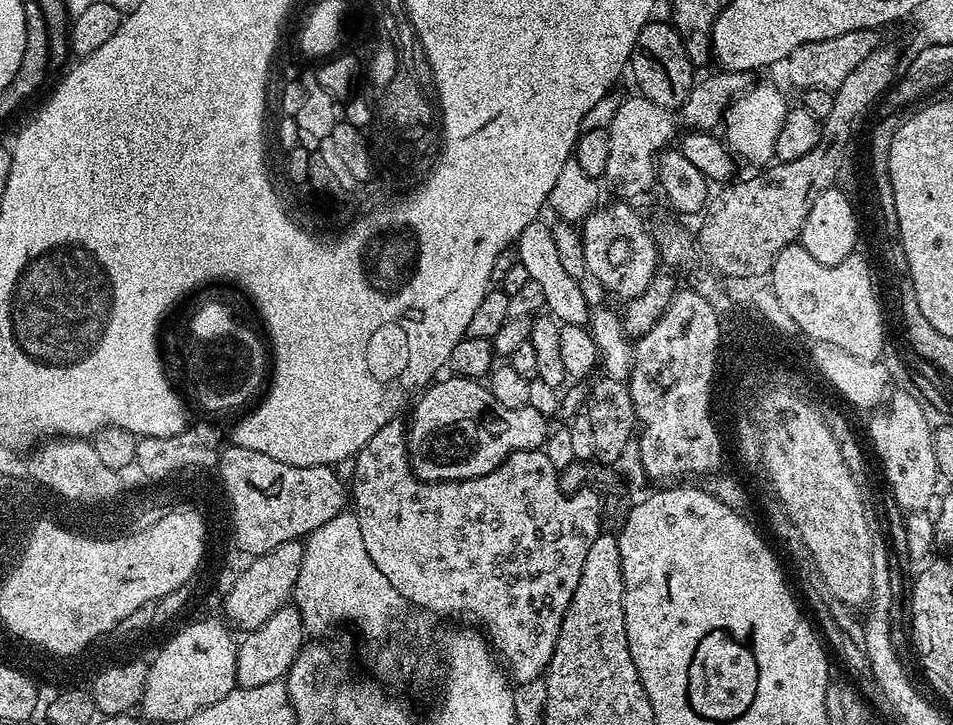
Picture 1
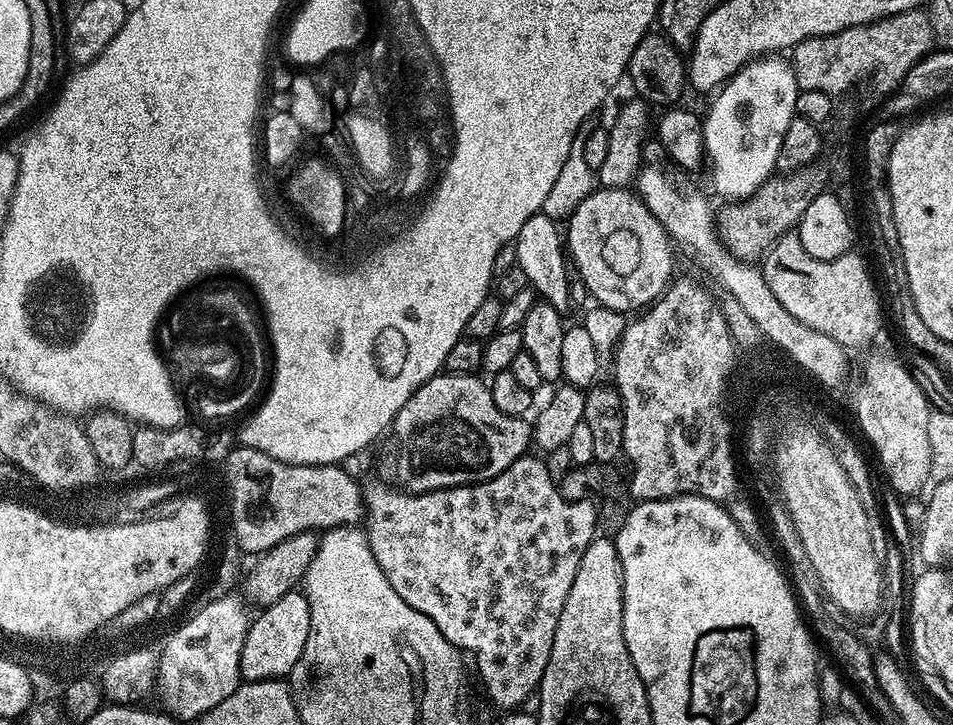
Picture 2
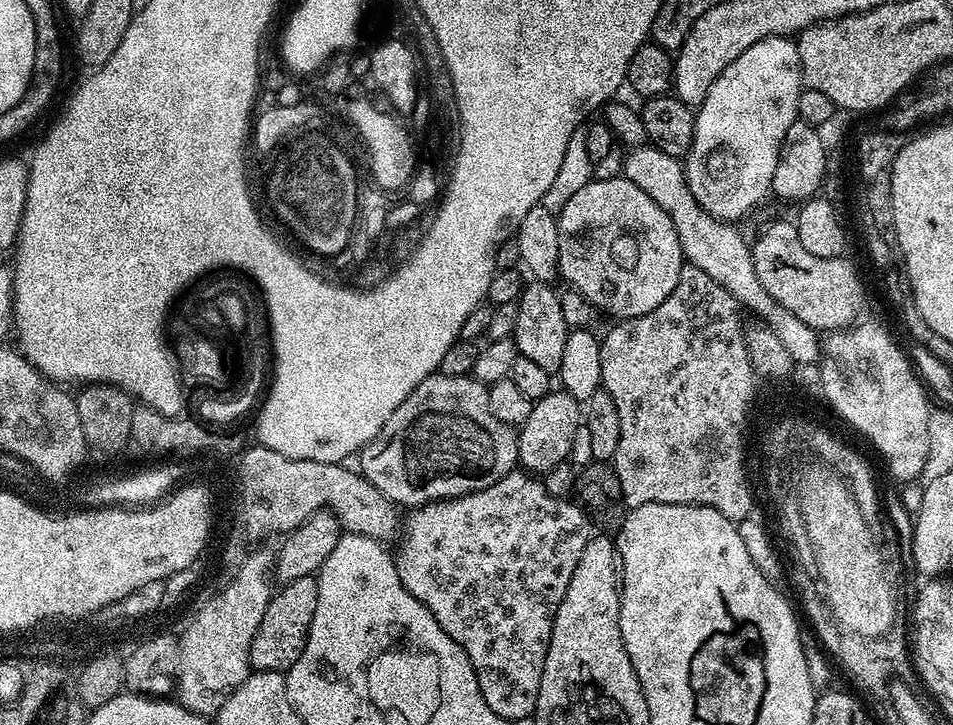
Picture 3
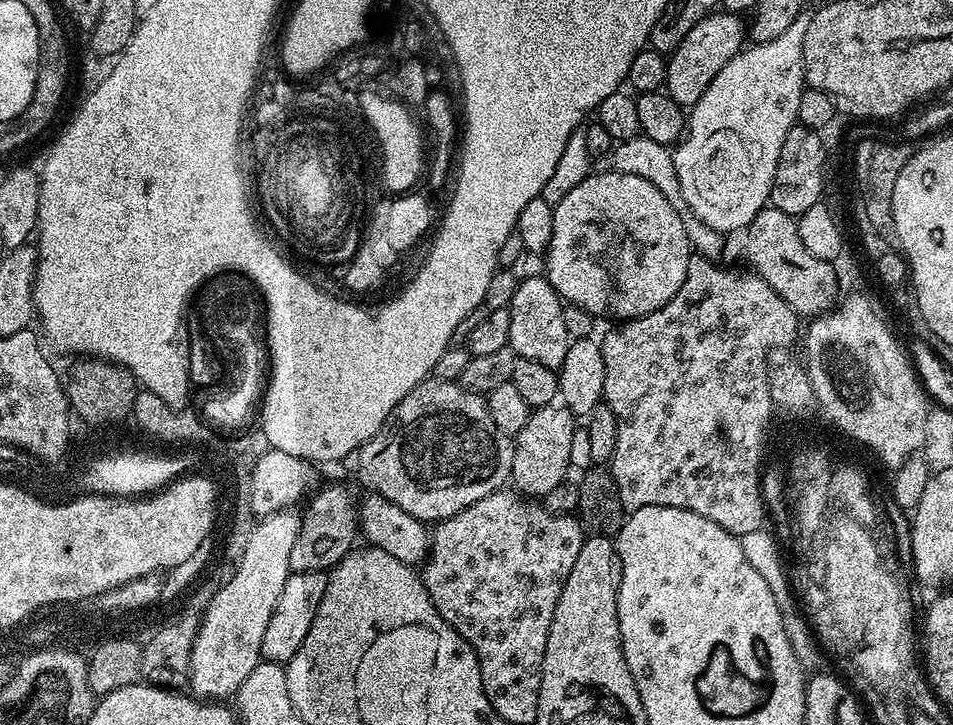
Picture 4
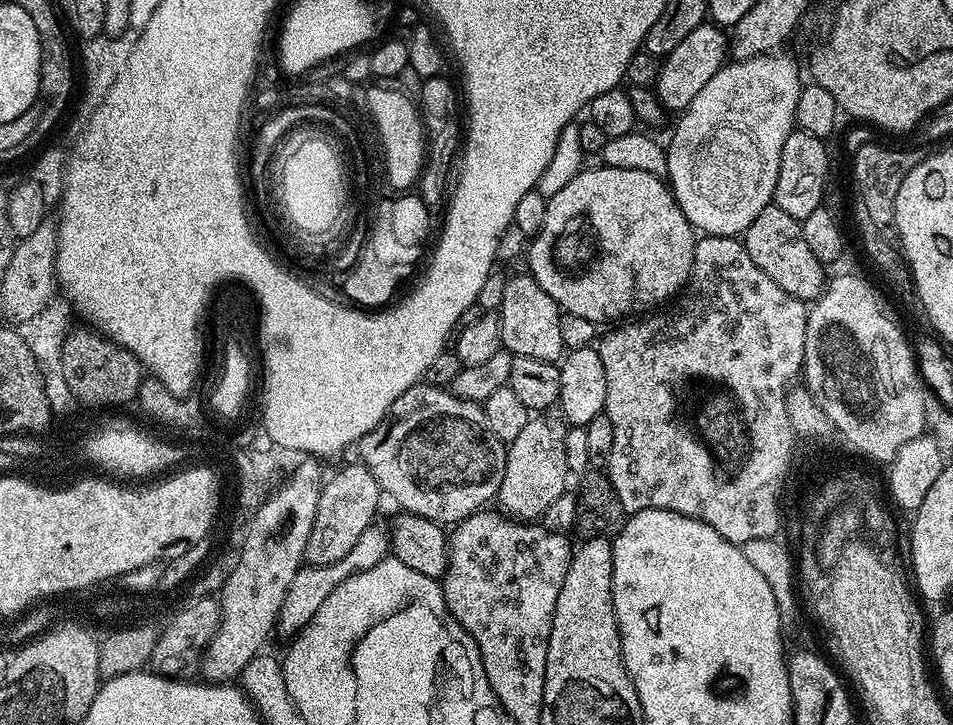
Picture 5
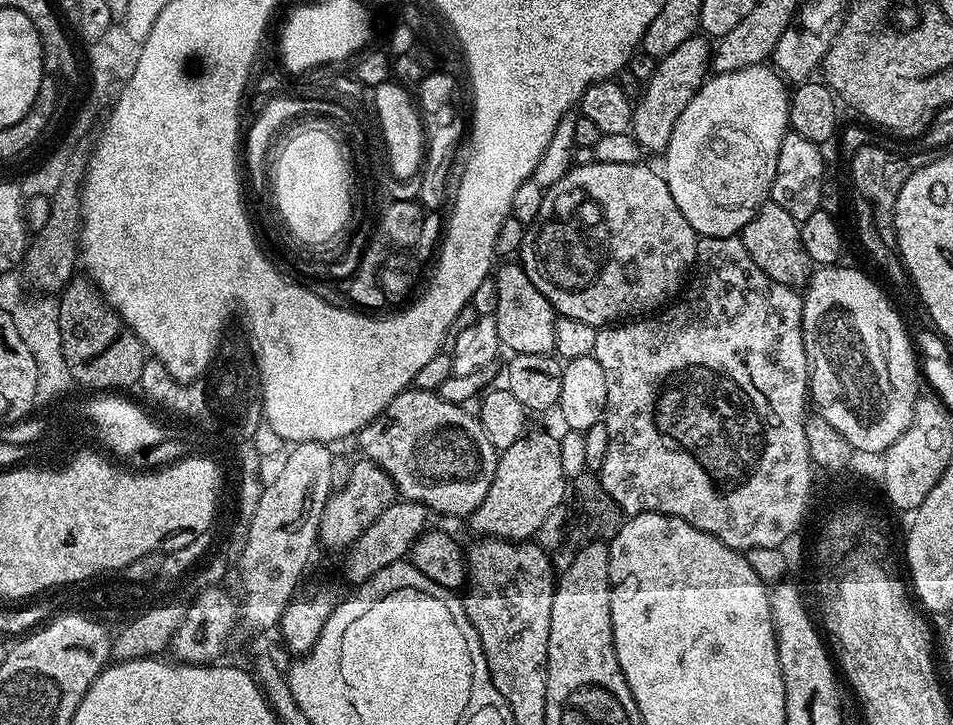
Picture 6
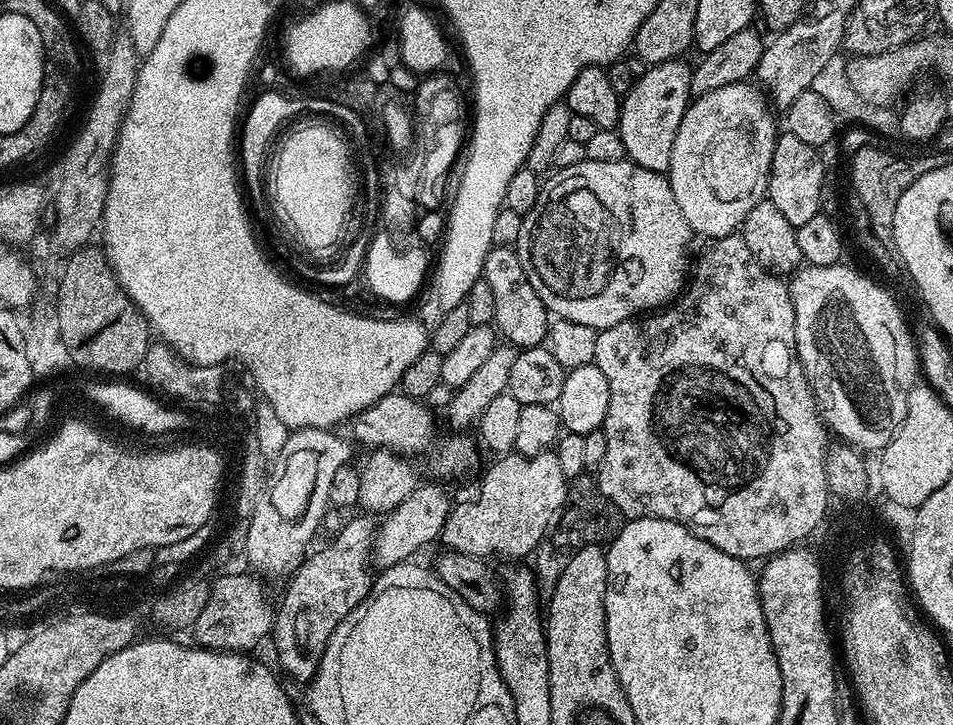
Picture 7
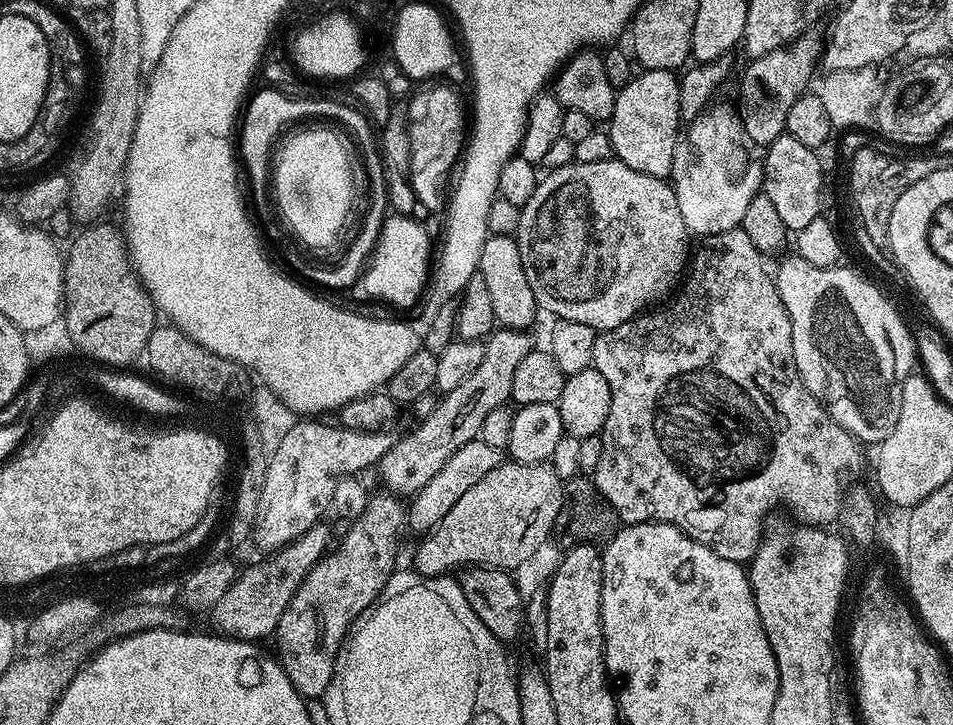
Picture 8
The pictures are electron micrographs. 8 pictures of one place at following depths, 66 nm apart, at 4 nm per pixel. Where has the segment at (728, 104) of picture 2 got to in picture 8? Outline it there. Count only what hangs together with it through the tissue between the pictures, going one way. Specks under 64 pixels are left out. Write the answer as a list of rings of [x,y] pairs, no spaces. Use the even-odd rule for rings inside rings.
[[[716,104],[696,116],[677,141],[670,178],[689,233],[703,238],[739,227],[750,202],[761,191],[763,163],[739,142],[741,138],[739,113]]]

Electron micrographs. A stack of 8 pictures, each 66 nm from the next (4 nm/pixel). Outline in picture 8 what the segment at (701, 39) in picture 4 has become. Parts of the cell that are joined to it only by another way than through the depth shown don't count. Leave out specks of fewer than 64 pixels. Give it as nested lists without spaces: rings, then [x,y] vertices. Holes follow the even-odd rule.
[[[649,68],[617,91],[612,117],[606,122],[606,131],[612,143],[612,156],[630,166],[630,170],[650,174],[659,180],[671,177],[675,148],[682,132],[678,110],[679,85],[675,71]]]

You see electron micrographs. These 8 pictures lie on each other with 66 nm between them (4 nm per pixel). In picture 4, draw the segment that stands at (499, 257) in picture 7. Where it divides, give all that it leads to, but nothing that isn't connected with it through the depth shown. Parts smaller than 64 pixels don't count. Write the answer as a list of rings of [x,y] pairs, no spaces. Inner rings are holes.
[[[547,275],[528,276],[525,280],[523,277],[517,283],[514,298],[507,307],[510,314],[508,347],[512,348],[519,358],[530,358],[530,362],[542,362],[542,366],[560,369],[570,343],[563,318],[565,305]]]

